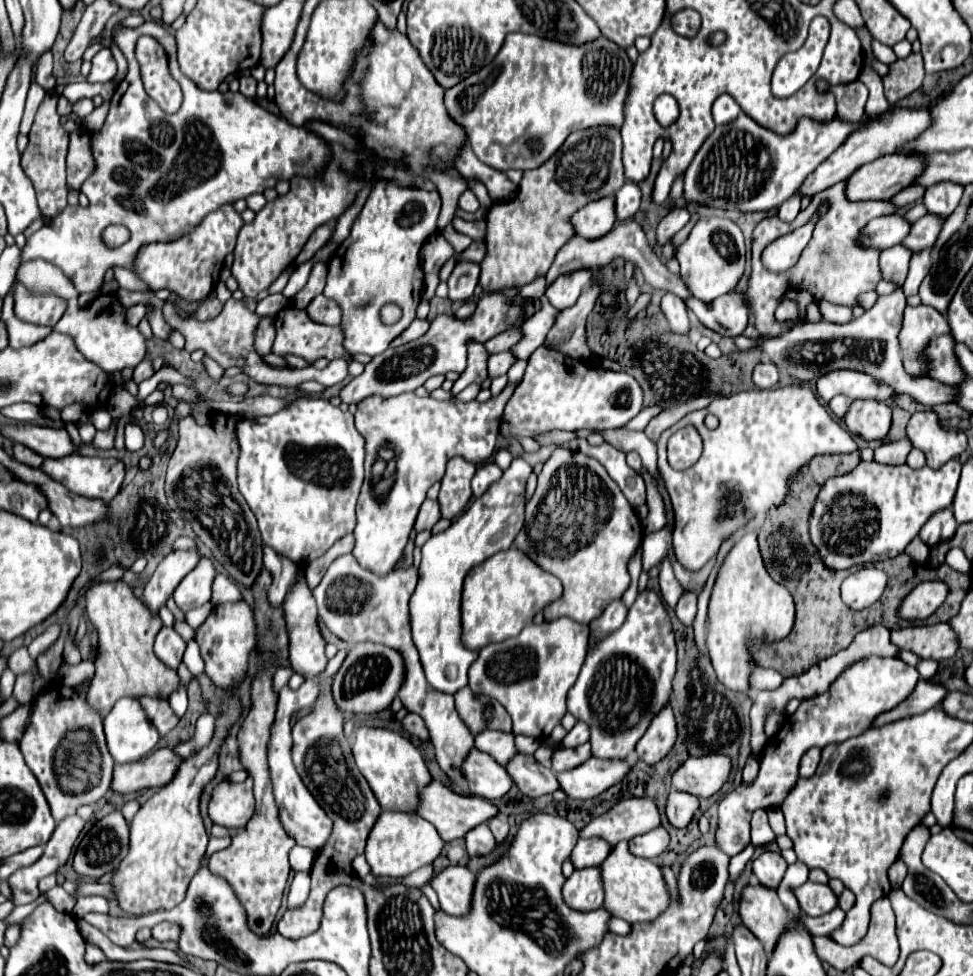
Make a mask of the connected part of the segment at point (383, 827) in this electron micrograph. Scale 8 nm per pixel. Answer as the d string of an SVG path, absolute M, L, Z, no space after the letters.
M383 811L377 823L371 829L367 839L365 857L371 865L373 875L389 875L389 877L405 877L411 871L433 863L433 859L441 853L443 841L429 821L415 813L401 813L401 811Z

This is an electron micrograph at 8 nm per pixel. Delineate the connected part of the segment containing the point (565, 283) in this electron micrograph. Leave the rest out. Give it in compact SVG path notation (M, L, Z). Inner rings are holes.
M577 271L577 273L569 273L565 277L557 277L545 291L545 297L549 299L549 303L557 309L563 311L567 307L573 307L577 297L581 295L581 291L585 289L585 285L589 285L591 281L591 271Z

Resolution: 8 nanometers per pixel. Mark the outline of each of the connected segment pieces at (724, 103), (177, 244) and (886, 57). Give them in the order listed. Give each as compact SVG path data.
M719 95L713 103L713 119L715 125L725 125L729 121L735 121L741 113L741 107L735 103L731 95Z
M225 205L225 209L219 209L211 215L207 215L203 219L203 223L197 225L195 231L187 233L185 237L181 237L177 241L143 245L133 259L133 273L153 291L169 289L183 299L197 301L197 299L209 295L211 289L215 287L215 283L219 281L219 271L223 265L223 259L227 253L233 251L241 225L243 225L241 215L231 205Z
M873 41L873 53L879 61L895 61L897 59L893 49L887 45L881 45L879 41Z

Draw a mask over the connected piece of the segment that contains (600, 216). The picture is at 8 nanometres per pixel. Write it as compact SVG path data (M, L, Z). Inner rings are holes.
M605 197L601 201L589 203L587 207L579 209L571 221L577 235L581 237L589 237L591 241L597 237L605 237L605 233L609 233L615 225L613 197Z

